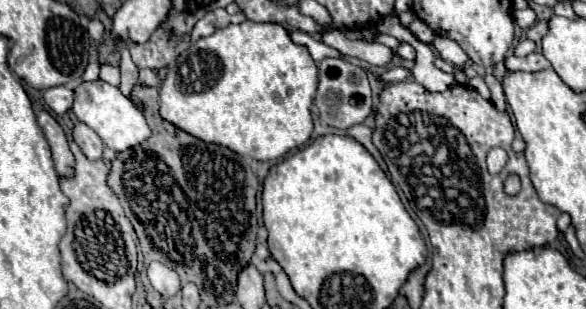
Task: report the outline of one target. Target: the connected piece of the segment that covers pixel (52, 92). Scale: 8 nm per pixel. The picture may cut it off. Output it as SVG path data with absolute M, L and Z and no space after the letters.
M58 85L58 87L50 87L42 93L44 101L50 105L50 109L58 115L66 113L70 107L72 107L72 99L74 99L74 93L72 89L64 87L64 85Z

